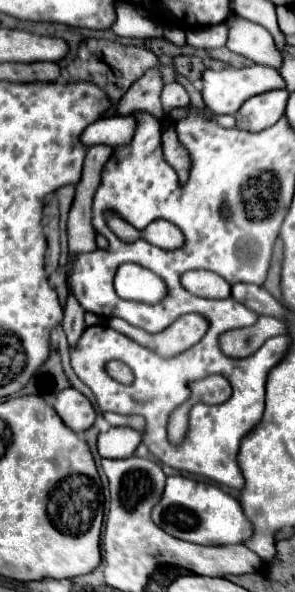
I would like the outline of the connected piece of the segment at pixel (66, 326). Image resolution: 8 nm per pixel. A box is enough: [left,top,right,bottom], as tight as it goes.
[61,284,85,346]

